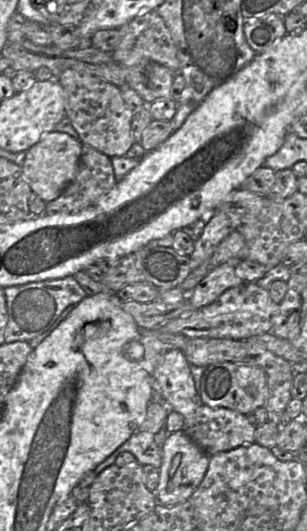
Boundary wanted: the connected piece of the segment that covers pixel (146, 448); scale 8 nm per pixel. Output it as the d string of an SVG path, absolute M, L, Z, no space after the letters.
M136 432L100 463L93 472L98 475L109 466L114 465L116 458L123 452L134 455L137 462L143 466L150 465L158 469L162 463L161 448L156 442L155 436L146 432Z

